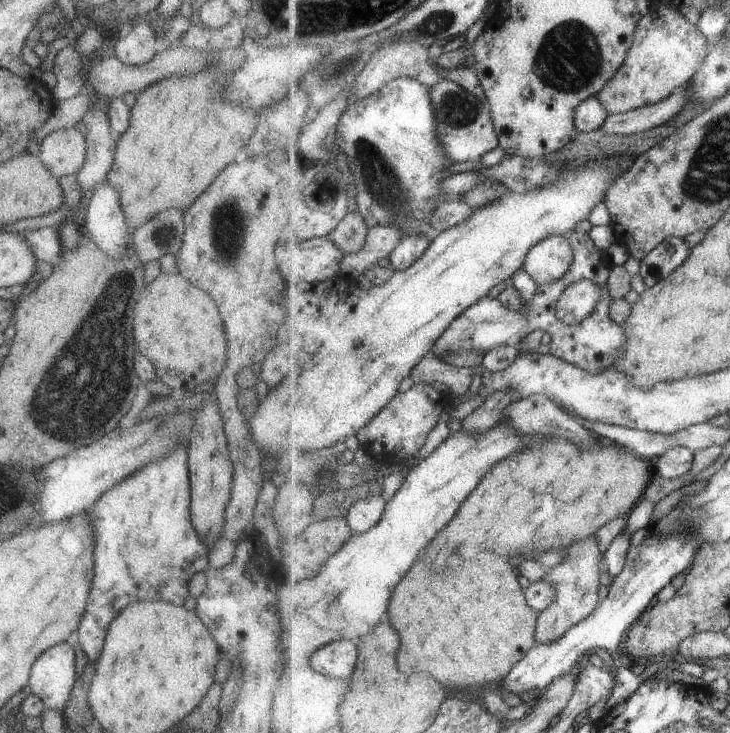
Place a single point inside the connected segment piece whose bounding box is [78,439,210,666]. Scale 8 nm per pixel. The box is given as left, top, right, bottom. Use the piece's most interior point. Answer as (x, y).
(146, 548)

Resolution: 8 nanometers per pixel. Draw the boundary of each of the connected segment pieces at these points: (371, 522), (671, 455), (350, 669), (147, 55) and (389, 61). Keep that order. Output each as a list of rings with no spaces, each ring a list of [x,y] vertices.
[[[382,495],[359,500],[349,511],[348,520],[354,532],[365,533],[380,524],[387,504]]]
[[[685,446],[671,448],[656,464],[655,474],[669,479],[687,475],[695,468],[695,452]]]
[[[338,640],[323,646],[320,652],[312,657],[312,666],[328,676],[352,678],[358,666],[358,644],[354,640]]]
[[[140,23],[128,29],[115,42],[115,56],[127,65],[143,65],[150,62],[158,51],[158,40],[151,26]]]
[[[416,42],[402,45],[393,43],[392,47],[385,48],[385,51],[380,50],[376,55],[372,56],[369,65],[359,74],[353,88],[353,95],[349,98],[348,109],[353,107],[360,99],[368,98],[371,94],[382,90],[385,84],[400,77],[414,77],[432,87],[439,85],[446,78],[443,75],[444,72],[438,72],[434,64],[430,54],[428,54],[428,47]]]

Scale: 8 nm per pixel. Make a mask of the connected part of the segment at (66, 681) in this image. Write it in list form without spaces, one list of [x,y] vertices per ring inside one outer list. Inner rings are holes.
[[[66,642],[47,648],[34,661],[29,686],[46,709],[64,712],[77,679],[74,662],[74,647]]]

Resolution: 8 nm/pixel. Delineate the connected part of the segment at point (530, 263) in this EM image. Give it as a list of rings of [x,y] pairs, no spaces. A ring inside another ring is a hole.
[[[552,235],[532,247],[525,262],[531,278],[539,285],[555,283],[572,268],[574,253],[568,235]]]

